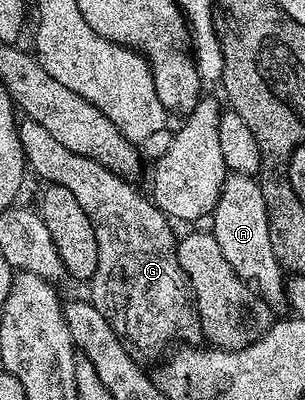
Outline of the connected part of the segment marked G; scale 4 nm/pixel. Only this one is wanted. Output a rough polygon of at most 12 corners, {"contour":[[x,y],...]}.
{"contour":[[17,126],[26,166],[97,237],[89,301],[124,344],[202,336],[172,220],[144,192]]}

